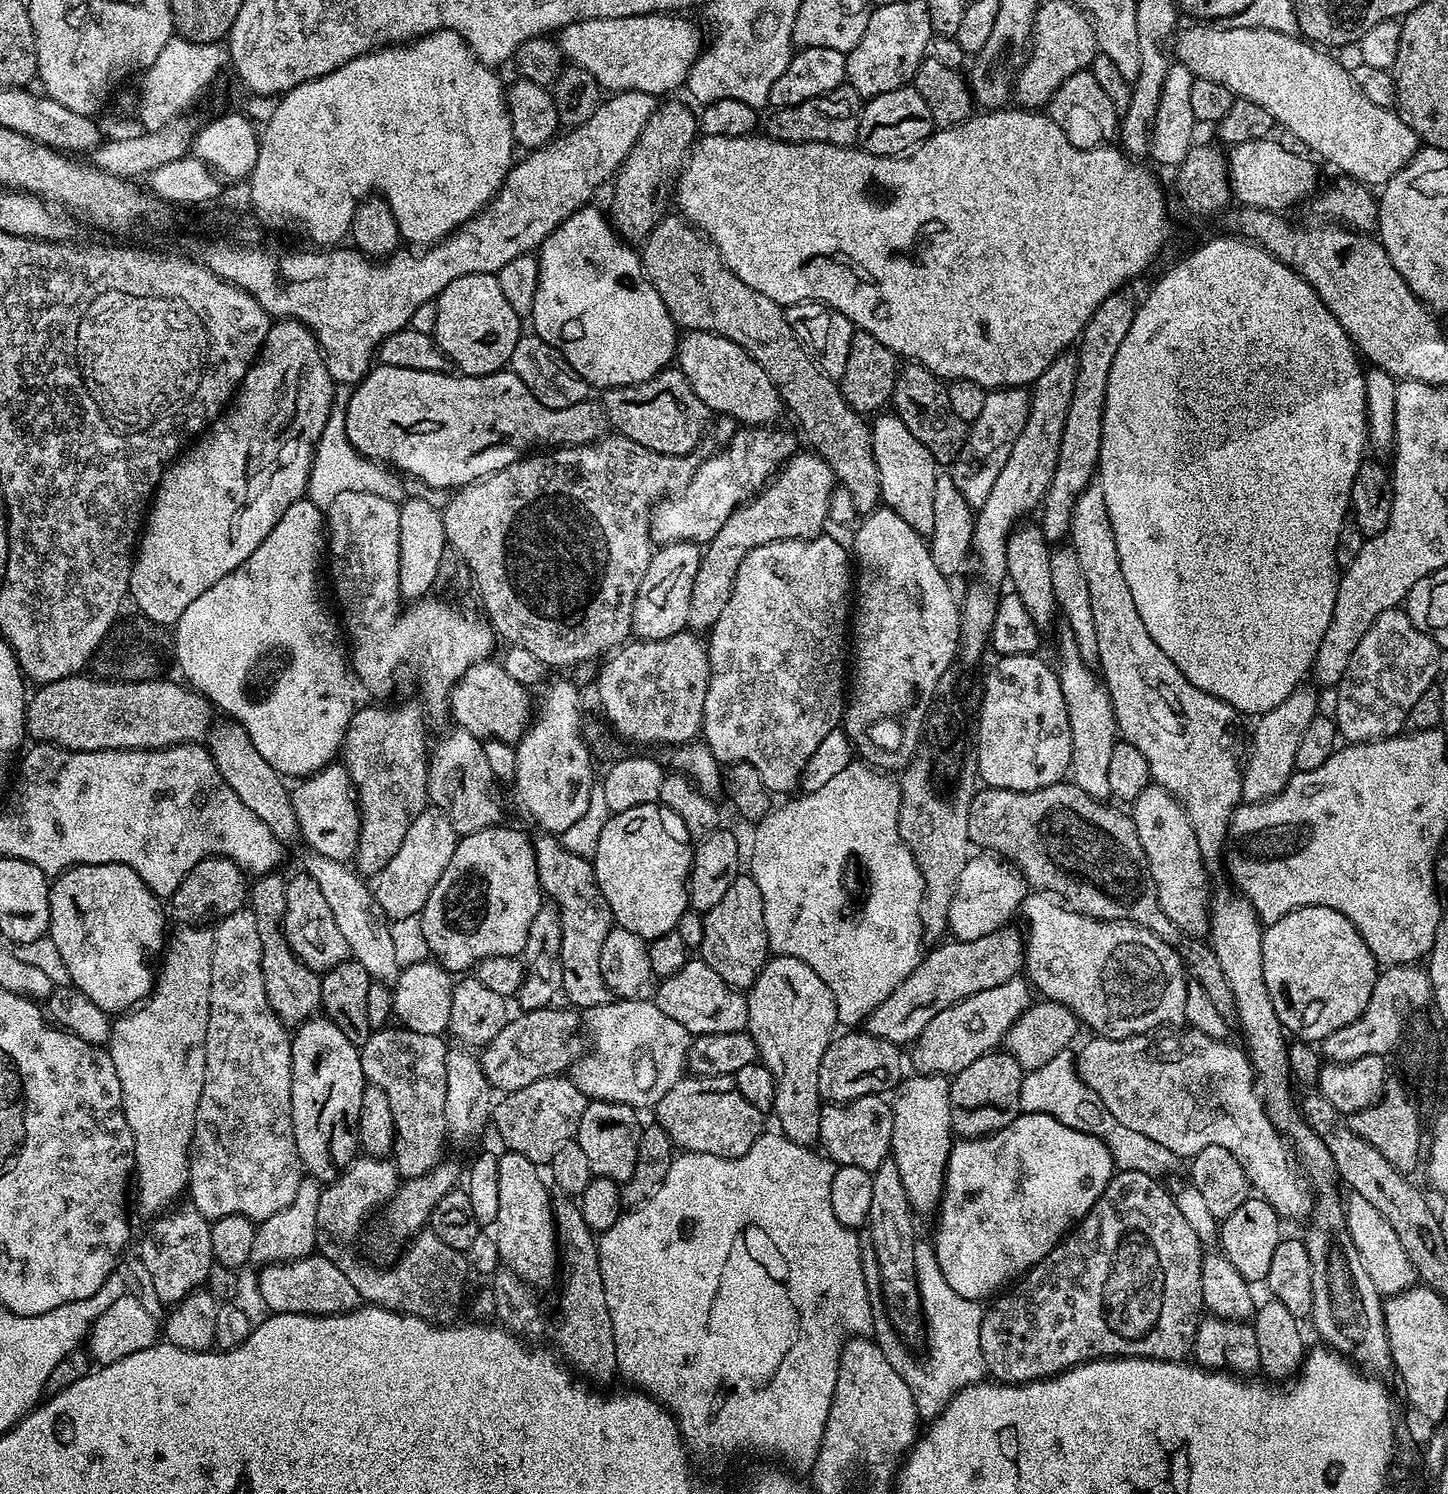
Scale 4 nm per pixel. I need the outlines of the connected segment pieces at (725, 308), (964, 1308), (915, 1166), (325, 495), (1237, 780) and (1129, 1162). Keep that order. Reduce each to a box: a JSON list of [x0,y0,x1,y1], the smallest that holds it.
[[642,218,881,514],[872,1240,987,1420],[890,1074,954,1216],[306,407,408,510],[1070,482,1242,866],[1024,1051,1178,1177]]

